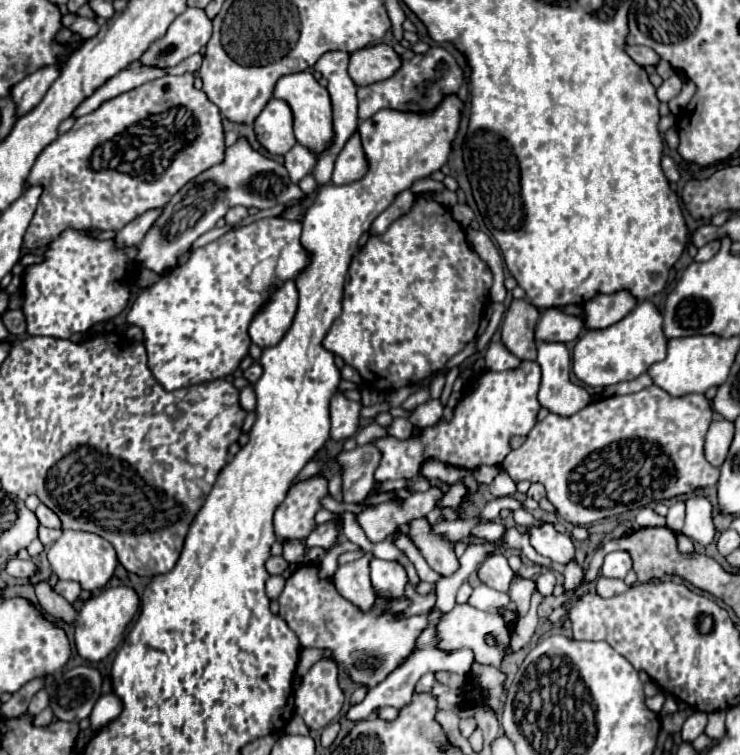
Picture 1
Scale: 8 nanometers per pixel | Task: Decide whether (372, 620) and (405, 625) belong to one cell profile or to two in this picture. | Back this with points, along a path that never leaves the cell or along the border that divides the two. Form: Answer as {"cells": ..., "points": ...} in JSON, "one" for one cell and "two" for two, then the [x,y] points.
{"cells":"one","points":[[386,627]]}

